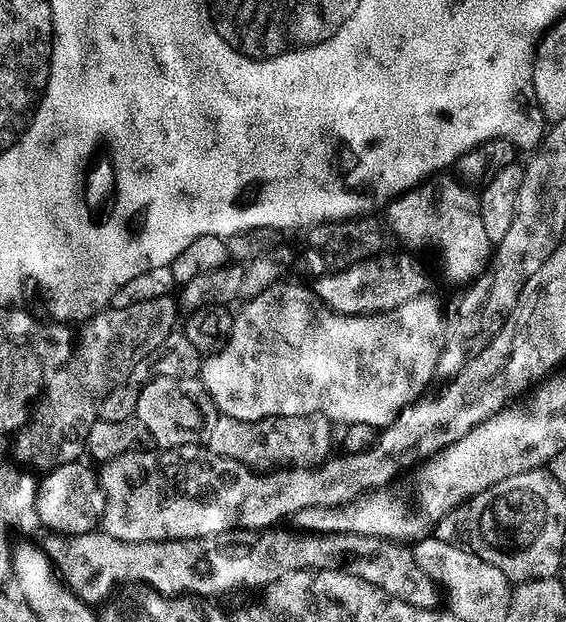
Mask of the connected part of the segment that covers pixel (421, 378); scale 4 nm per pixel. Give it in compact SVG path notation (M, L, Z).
M279 280L263 294L257 294L245 303L242 311L234 314L232 332L225 342L213 351L202 363L200 379L215 402L219 415L236 420L264 420L272 416L304 416L305 414L324 414L338 424L370 424L385 428L395 422L404 408L418 401L427 393L430 381L435 381L437 361L448 337L448 322L438 311L438 302L431 296L413 298L408 304L400 304L398 310L387 310L385 314L338 314L318 299L309 285L297 286L294 282Z

